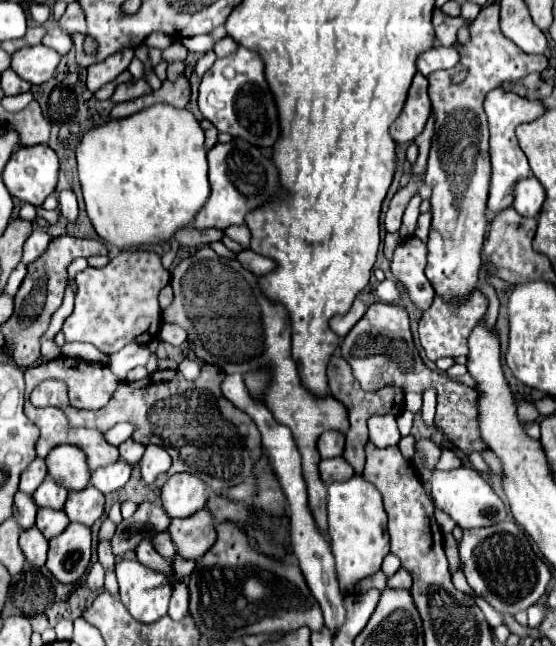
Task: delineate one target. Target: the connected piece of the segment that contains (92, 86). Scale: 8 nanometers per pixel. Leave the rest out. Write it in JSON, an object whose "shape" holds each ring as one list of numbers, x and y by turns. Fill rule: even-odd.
{"shape":[[124,48,124,50,116,52,116,54,108,56,104,62,88,66,88,90,96,92,100,86,114,80,120,72,124,72,128,68,132,58,134,58,134,50]]}

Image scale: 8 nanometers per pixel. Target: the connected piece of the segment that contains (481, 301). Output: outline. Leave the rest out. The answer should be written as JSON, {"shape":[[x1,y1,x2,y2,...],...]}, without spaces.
{"shape":[[474,290,474,294,468,298,466,304,462,304,458,310,454,310,450,304,446,304,442,298,434,298,432,306,422,314,420,318,420,342,422,348,426,350,426,356,430,360,438,360,440,356,466,356,468,354,468,334,472,330,472,326,484,316,484,312,488,310,488,300,484,296,480,296,478,290]]}

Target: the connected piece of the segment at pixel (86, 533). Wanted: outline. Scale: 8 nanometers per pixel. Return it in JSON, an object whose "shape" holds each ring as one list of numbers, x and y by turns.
{"shape":[[70,522,68,528,50,540,46,568,62,584,78,582,90,564,90,528]]}

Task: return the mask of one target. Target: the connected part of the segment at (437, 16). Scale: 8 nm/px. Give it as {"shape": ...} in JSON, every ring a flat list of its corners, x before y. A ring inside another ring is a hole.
{"shape":[[440,8,434,10,434,30,436,30,436,38,442,46,448,46,448,44,454,44,456,42,456,34,460,28,470,28,470,20,464,20,464,18,450,18,446,14,440,12]]}

